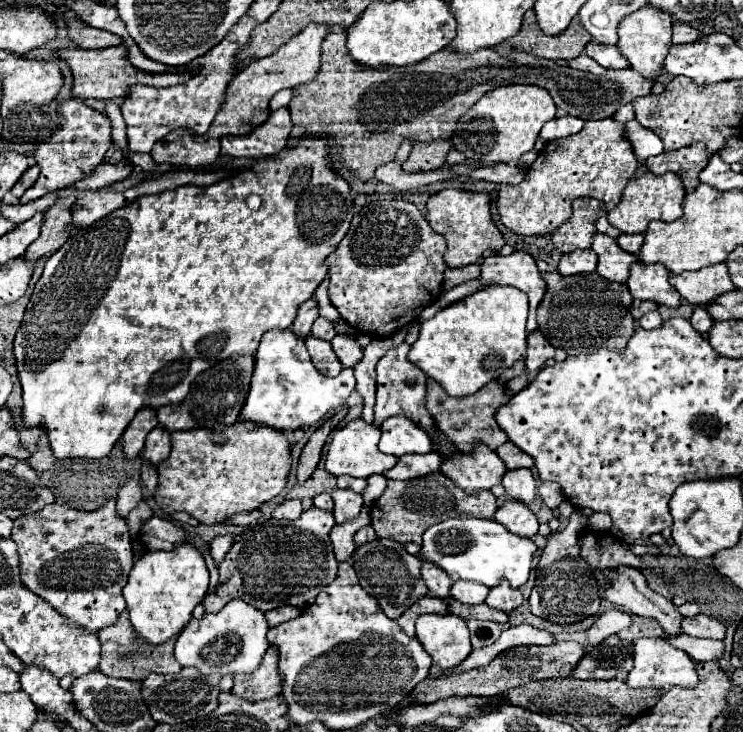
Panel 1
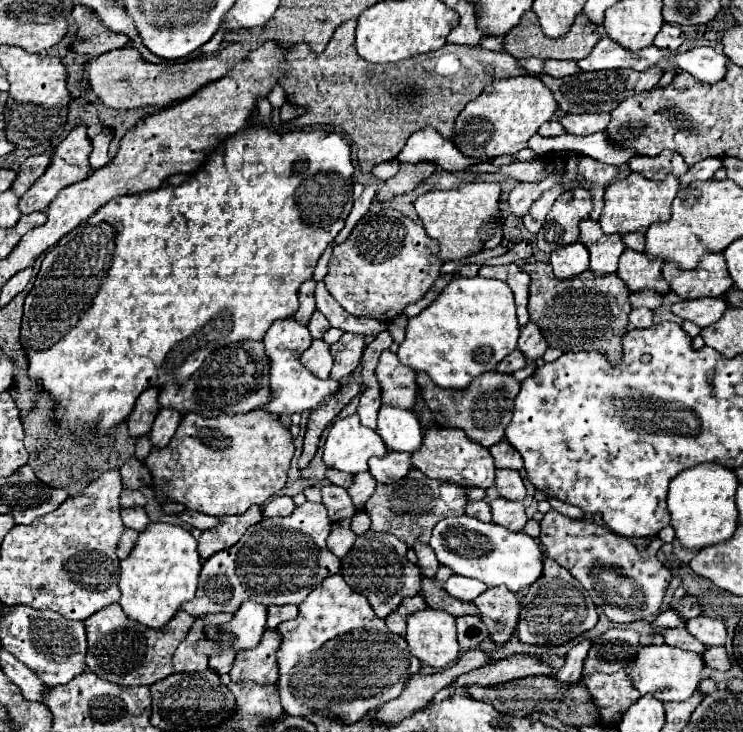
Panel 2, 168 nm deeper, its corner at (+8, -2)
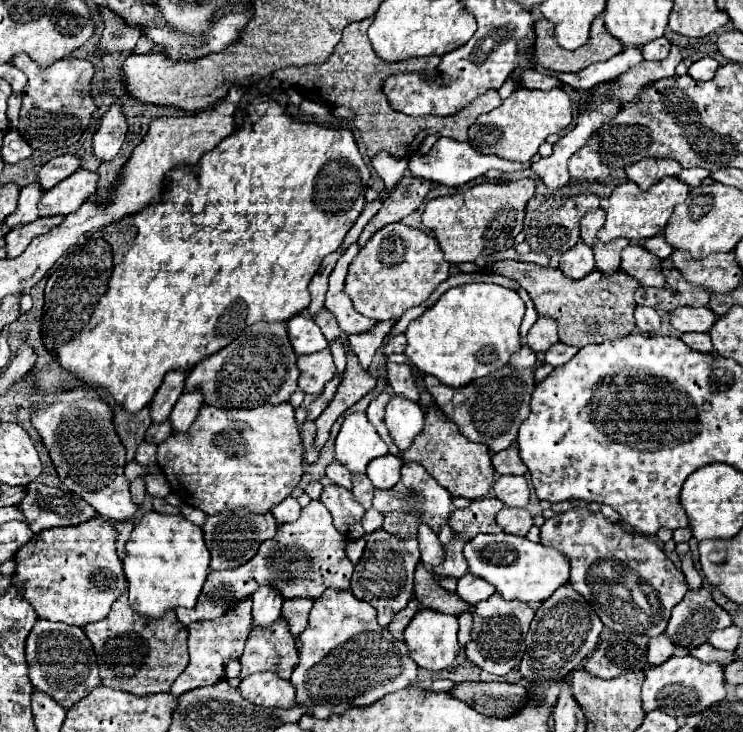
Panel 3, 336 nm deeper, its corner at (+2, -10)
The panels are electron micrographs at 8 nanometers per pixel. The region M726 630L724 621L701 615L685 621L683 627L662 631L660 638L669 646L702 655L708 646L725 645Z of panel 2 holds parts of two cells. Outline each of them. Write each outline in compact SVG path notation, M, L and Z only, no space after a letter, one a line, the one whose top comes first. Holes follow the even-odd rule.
M697 616L685 621L684 627L696 640L708 646L724 646L726 640L726 625L719 618Z
M684 626L669 628L669 630L662 631L660 638L663 643L668 644L669 646L696 652L700 655L702 655L707 648L705 644L702 644L702 642L696 640L694 636L691 636Z

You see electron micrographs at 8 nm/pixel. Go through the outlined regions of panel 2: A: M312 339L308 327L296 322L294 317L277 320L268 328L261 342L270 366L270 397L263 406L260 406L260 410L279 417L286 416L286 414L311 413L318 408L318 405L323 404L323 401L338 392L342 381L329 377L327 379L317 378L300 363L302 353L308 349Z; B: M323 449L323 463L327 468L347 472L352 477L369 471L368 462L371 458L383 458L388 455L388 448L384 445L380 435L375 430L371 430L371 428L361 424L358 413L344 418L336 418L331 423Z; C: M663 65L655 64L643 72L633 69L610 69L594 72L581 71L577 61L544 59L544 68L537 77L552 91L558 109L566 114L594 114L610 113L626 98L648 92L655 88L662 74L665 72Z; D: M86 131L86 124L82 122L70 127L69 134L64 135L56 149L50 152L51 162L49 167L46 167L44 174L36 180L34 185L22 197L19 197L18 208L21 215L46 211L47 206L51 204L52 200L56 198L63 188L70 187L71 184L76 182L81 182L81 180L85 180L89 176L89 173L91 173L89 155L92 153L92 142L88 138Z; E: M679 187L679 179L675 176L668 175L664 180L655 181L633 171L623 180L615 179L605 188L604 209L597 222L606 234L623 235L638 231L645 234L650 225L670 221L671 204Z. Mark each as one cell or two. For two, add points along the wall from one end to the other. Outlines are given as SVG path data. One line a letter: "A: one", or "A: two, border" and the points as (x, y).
A: one
B: one
C: two, border (581, 71), (561, 77), (542, 72)
D: one
E: one

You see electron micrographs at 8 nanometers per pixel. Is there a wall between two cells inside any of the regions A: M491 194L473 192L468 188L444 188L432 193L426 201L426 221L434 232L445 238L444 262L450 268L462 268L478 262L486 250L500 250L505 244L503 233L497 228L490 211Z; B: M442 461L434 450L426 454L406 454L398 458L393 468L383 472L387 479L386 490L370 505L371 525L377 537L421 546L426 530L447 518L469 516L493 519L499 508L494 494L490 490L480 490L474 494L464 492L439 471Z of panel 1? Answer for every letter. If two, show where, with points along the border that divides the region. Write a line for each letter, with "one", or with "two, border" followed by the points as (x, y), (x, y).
A: one
B: two, border (439, 471), (411, 479), (387, 479)

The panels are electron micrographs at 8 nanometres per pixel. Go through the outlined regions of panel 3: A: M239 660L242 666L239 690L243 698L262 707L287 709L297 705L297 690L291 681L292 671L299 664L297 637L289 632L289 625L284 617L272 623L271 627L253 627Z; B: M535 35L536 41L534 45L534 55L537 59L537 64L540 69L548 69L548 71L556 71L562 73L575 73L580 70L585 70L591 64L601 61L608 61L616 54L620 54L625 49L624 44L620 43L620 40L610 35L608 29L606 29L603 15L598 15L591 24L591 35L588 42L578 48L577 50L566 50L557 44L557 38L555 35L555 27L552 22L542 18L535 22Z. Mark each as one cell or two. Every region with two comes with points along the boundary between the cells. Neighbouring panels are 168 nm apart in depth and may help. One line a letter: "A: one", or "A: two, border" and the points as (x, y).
A: two, border (242, 679), (252, 673), (266, 670), (274, 671), (281, 677), (290, 679)
B: one

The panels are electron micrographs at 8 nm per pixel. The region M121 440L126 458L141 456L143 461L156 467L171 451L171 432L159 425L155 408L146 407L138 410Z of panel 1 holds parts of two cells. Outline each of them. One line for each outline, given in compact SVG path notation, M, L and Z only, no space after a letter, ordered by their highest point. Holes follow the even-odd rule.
M146 407L138 410L132 422L126 428L124 435L121 436L126 458L131 459L141 455L148 433L156 426L159 426L157 409Z
M162 425L152 429L146 438L141 458L143 461L152 463L156 467L162 462L171 451L171 432L166 431Z

